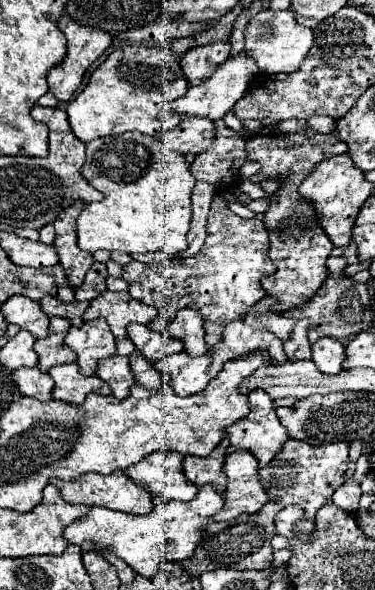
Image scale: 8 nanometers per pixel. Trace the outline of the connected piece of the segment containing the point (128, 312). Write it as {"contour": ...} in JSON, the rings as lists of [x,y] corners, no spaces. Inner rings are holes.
{"contour":[[[105,291],[103,295],[91,301],[89,309],[83,315],[85,321],[93,321],[99,317],[103,317],[109,323],[117,339],[125,339],[127,337],[125,327],[129,323],[141,323],[141,325],[151,323],[157,317],[157,309],[153,305],[145,305],[131,299],[127,291],[121,291],[121,293]]]}

